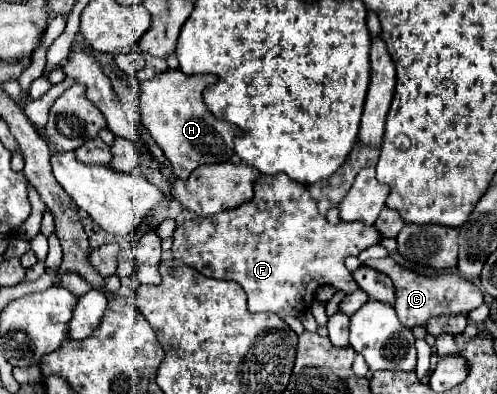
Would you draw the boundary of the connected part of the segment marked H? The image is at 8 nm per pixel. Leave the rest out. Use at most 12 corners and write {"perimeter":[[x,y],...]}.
{"perimeter":[[212,74],[140,80],[142,124],[186,180],[240,132],[202,102]]}

